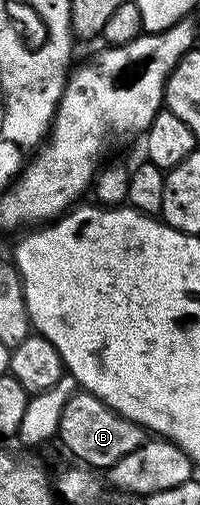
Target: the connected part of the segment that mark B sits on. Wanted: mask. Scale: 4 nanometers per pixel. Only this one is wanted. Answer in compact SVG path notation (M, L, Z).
M84 391L75 392L67 401L60 419L59 439L86 466L93 469L112 468L115 462L125 458L144 444L145 433L129 418L121 417L96 396Z

